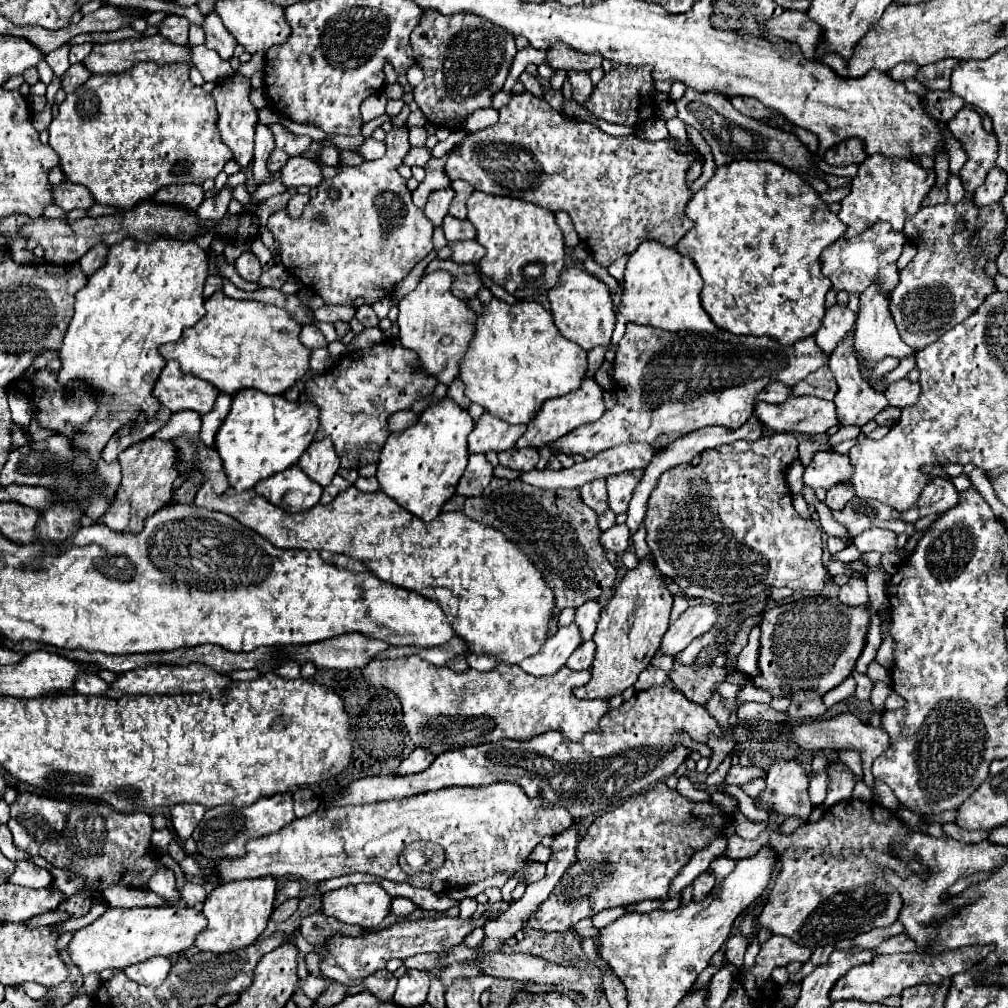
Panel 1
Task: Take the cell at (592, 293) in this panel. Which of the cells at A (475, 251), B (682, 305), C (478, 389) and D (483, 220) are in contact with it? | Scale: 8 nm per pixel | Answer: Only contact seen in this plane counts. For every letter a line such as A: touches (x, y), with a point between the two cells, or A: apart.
A: apart
B: touches (614, 328)
C: touches (563, 335)
D: touches (557, 278)

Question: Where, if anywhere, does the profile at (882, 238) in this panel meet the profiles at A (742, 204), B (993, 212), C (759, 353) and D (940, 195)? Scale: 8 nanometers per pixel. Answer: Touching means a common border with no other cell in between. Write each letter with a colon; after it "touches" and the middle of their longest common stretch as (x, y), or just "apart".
A: touches (821, 263)
B: touches (897, 283)
C: apart
D: apart

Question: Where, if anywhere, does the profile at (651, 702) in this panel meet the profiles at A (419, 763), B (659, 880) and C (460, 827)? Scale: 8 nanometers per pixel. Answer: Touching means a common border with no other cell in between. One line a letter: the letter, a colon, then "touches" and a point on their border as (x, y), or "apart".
A: touches (415, 772)
B: touches (633, 795)
C: touches (465, 786)

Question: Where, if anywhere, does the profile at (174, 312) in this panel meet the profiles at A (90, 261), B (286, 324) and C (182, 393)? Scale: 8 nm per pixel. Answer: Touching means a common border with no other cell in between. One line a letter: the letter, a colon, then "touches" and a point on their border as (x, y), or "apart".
A: touches (101, 265)
B: touches (181, 334)
C: touches (154, 386)

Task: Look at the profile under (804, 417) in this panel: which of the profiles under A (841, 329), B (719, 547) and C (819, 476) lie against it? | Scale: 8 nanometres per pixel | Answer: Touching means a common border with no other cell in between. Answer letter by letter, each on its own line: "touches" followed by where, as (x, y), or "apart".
A: apart
B: touches (784, 431)
C: apart

